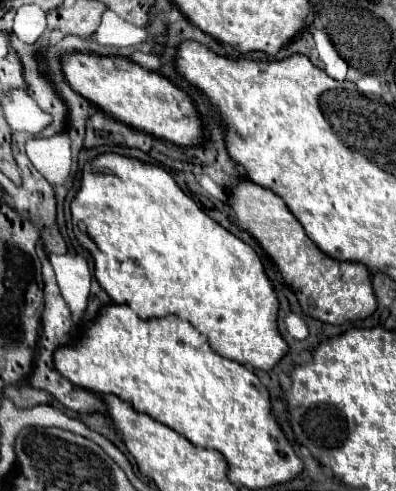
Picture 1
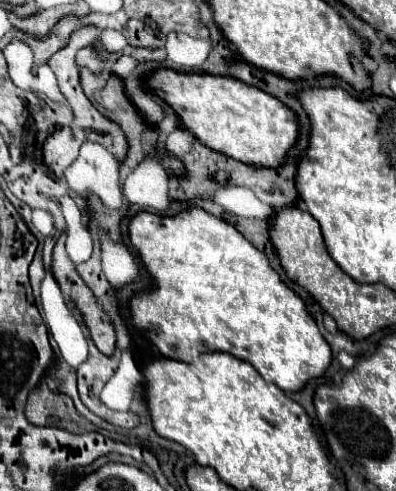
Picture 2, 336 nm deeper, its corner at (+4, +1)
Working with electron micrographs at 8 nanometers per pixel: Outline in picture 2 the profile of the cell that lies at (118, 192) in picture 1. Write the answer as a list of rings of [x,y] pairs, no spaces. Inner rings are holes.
[[[187,209],[175,217],[139,211],[129,223],[129,237],[153,279],[153,287],[131,301],[133,323],[163,353],[163,357],[193,361],[201,353],[223,351],[251,363],[259,375],[287,393],[297,393],[307,381],[321,377],[333,361],[305,301],[271,269],[267,255],[255,249],[233,225],[203,209]]]

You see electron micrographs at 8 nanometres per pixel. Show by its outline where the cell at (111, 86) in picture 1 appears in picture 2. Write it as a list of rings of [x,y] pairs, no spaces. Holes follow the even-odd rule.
[[[159,69],[147,79],[147,87],[173,107],[181,125],[201,143],[249,165],[281,167],[301,133],[299,119],[287,105],[239,79]]]

